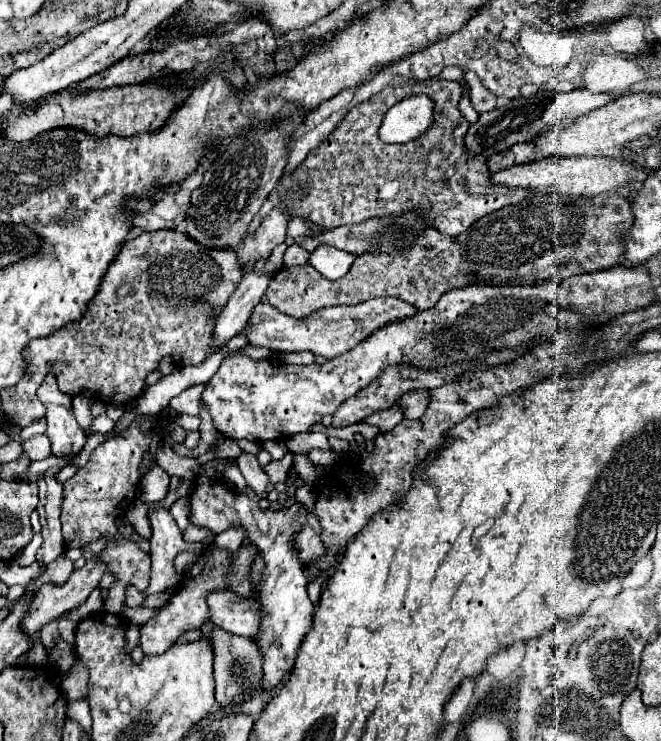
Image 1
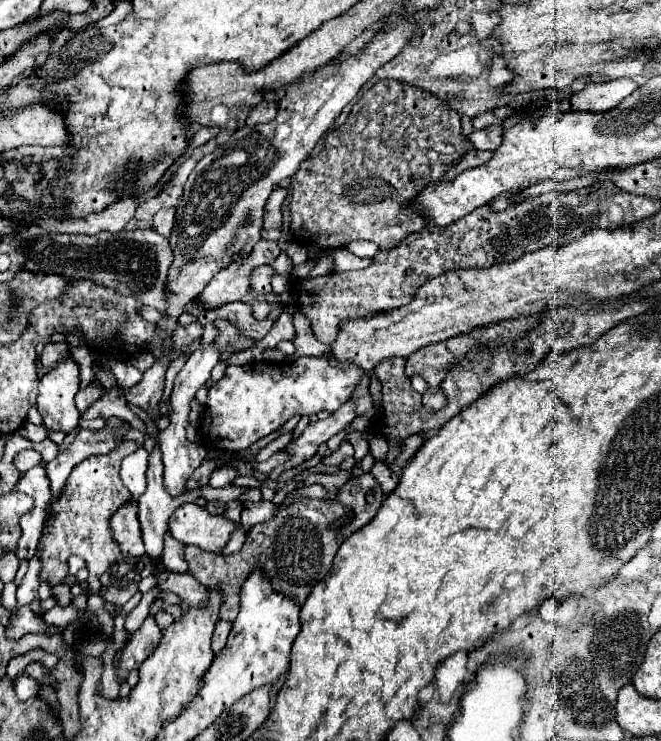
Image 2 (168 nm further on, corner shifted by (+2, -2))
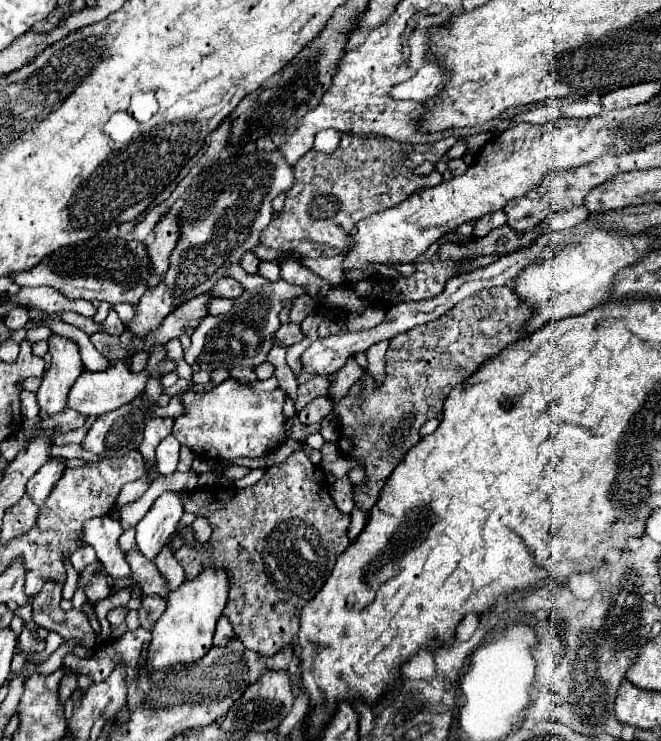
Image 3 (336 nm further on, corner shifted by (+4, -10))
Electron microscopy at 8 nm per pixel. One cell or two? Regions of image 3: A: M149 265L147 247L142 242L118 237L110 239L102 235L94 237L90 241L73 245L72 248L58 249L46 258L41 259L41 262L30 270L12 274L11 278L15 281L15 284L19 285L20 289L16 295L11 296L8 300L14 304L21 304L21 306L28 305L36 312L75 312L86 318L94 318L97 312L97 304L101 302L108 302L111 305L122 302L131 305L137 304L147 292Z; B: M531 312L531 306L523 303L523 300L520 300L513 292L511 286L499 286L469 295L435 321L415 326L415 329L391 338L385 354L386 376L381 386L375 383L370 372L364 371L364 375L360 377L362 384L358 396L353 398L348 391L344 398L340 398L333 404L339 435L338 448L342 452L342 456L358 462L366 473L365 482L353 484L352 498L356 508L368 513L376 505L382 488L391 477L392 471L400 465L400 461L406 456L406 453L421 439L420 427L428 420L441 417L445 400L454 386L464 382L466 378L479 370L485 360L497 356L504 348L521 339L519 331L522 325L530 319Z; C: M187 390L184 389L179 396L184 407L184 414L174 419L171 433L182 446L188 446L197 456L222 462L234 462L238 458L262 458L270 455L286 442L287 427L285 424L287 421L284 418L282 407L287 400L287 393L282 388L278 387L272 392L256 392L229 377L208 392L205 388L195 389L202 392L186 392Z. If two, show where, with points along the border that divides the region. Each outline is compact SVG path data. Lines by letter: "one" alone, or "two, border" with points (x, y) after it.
A: two, border (20, 288), (22, 286), (48, 286), (56, 289), (68, 298), (88, 299), (96, 304)
B: one
C: one

